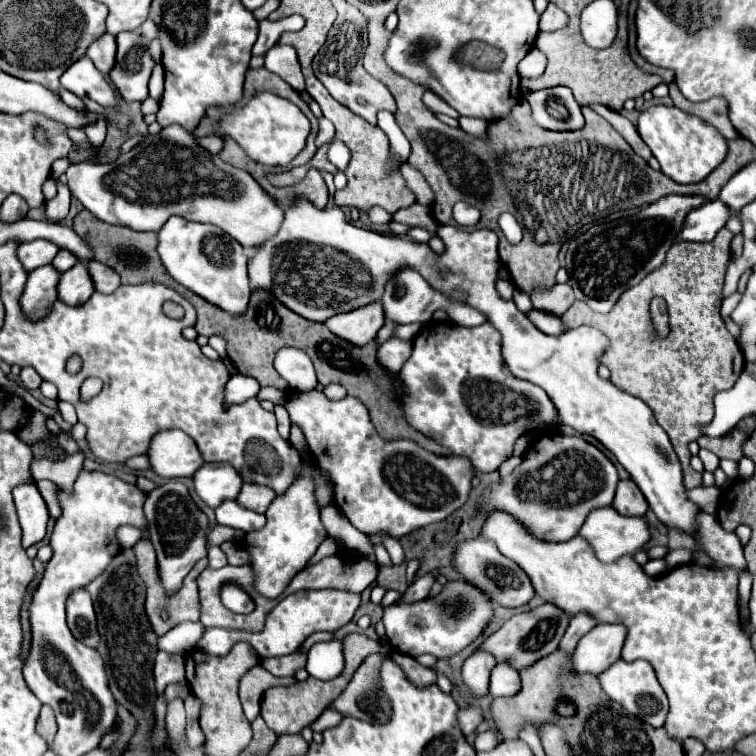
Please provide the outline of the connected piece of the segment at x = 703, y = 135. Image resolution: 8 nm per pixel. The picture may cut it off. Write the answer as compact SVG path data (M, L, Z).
M652 106L640 114L636 126L642 140L658 158L662 172L678 184L694 184L704 180L726 158L726 140L718 136L710 124L702 124L702 120L676 106Z

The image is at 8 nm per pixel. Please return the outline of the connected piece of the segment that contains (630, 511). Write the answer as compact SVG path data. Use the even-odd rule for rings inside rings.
M620 480L616 488L614 508L622 512L622 516L644 516L648 510L648 502L640 488L634 484L634 480Z

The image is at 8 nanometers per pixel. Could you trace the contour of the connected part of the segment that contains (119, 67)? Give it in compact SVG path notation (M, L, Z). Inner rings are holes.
M120 32L118 40L118 60L110 74L114 86L126 102L148 98L148 80L156 62L148 52L148 40L138 32Z

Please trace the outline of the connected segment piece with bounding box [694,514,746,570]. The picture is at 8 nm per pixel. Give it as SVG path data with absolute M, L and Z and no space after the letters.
M702 514L698 518L696 542L704 548L704 552L718 564L734 570L744 570L744 546L734 532L726 532L716 514Z

